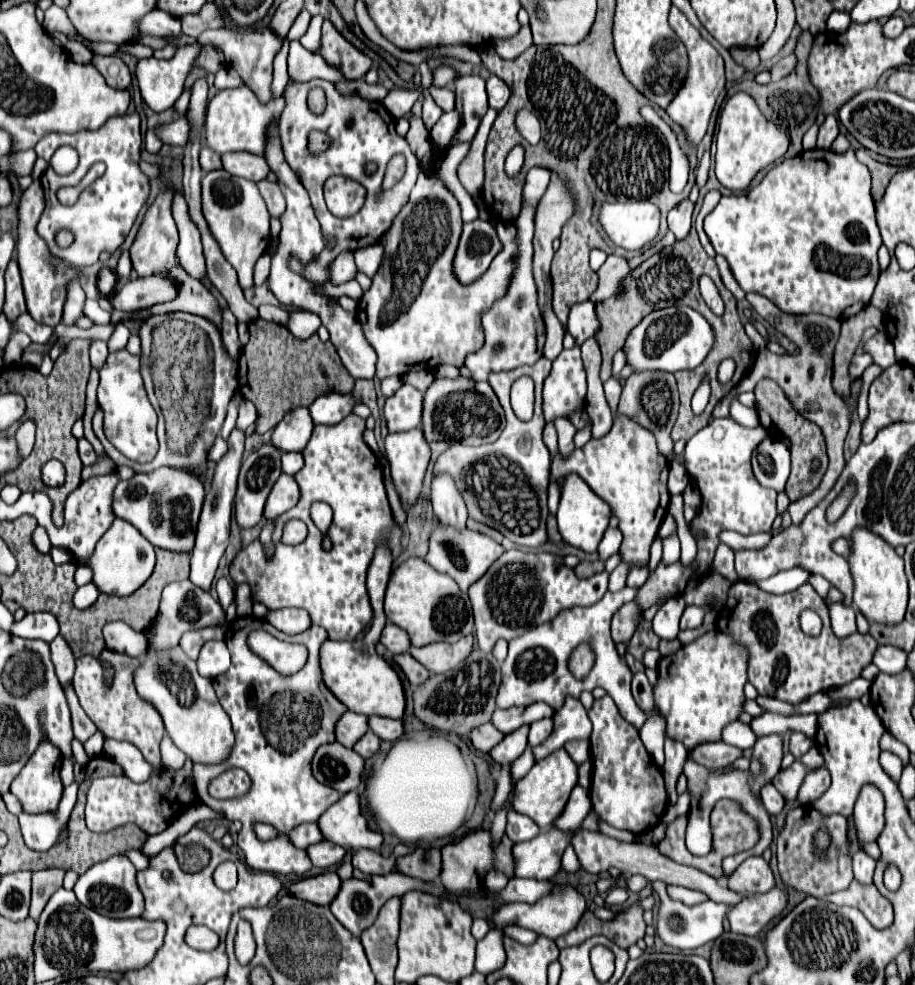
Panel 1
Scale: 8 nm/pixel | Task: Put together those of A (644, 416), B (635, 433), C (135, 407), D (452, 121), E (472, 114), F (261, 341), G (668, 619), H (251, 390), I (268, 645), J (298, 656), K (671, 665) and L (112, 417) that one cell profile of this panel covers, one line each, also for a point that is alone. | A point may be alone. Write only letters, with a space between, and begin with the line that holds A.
A
B
C L
D
E
F H
G
I J
K

